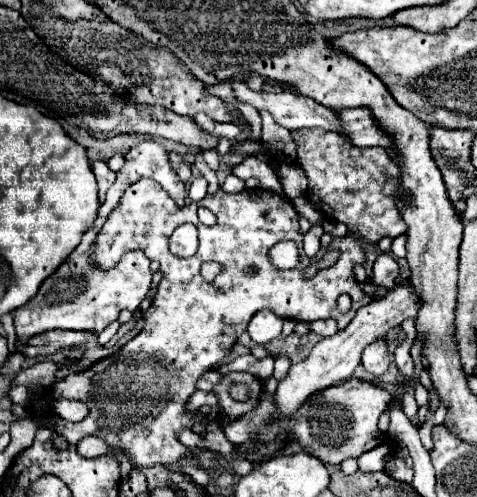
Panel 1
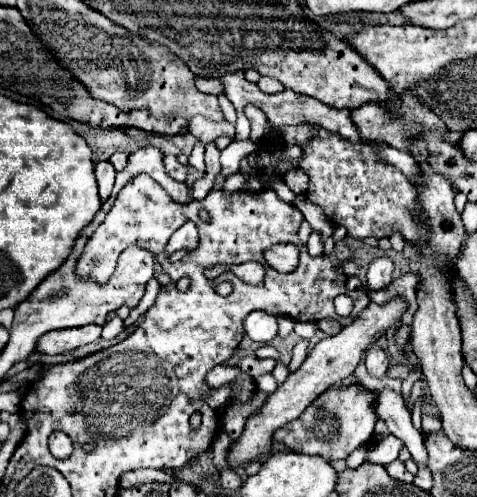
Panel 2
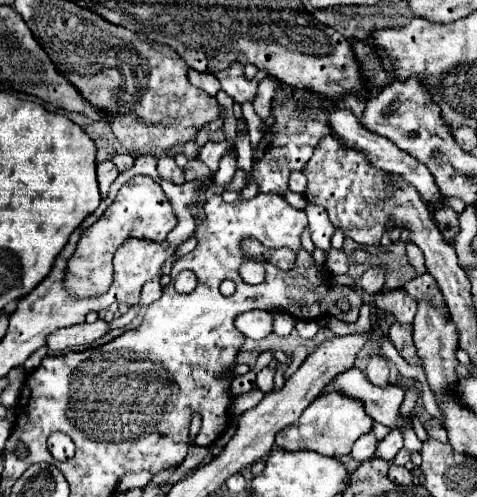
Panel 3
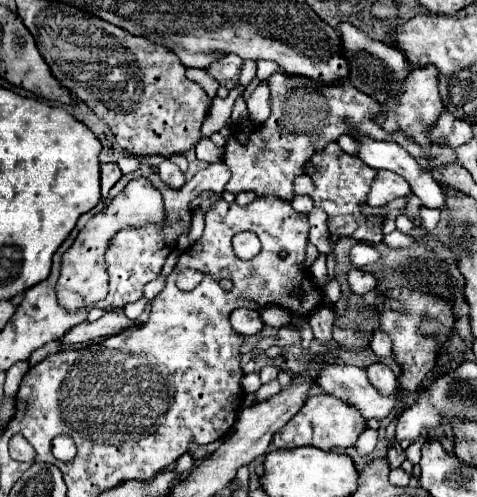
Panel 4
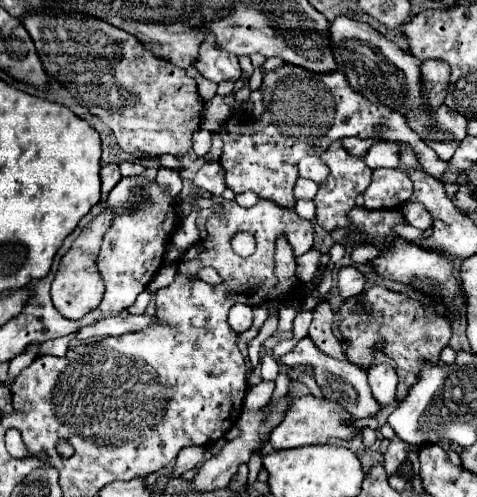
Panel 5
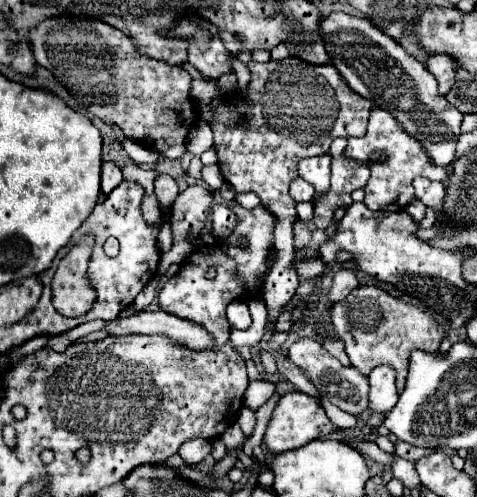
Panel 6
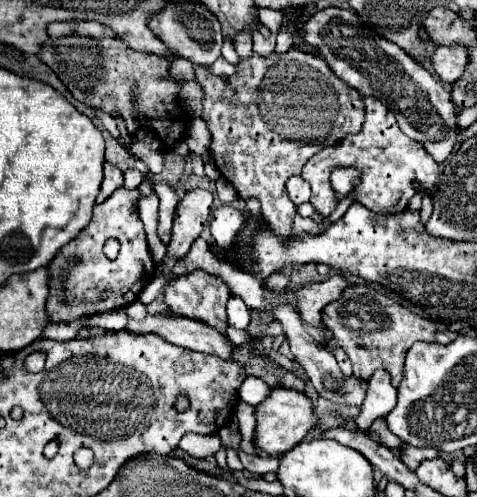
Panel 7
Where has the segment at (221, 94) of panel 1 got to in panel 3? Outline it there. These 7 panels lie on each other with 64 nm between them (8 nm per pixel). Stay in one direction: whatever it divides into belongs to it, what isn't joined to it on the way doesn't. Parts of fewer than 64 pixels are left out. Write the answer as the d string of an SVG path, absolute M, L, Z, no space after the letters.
M190 70L188 72L188 78L194 86L202 88L204 92L216 96L216 92L220 90L220 82L214 78L214 74L204 74L204 72L196 72L196 70Z

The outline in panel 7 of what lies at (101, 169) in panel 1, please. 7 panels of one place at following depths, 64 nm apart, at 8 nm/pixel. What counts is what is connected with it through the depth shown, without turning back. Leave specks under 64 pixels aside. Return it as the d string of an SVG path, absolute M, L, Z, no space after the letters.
M104 164L104 182L102 182L102 188L100 188L100 194L96 196L96 202L104 202L112 192L116 192L120 186L122 186L124 178L122 178L122 172L120 168L112 166L112 164Z

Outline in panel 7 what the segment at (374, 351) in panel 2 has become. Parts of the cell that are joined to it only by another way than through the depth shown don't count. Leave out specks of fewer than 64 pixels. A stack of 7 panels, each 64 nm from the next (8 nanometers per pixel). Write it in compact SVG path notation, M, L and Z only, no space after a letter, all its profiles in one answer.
M374 372L372 380L368 382L366 398L360 406L358 414L358 428L366 430L370 422L376 418L386 416L396 406L396 388L388 380L388 372Z

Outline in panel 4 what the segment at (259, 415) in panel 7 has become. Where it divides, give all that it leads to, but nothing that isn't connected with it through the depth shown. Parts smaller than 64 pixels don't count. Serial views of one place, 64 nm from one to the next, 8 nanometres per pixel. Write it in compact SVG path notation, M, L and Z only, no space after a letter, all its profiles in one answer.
M318 394L310 396L300 412L280 430L274 434L274 444L276 448L298 448L298 446L316 446L322 450L332 450L334 446L354 446L356 438L364 432L364 418L356 408L350 404L328 396L328 394Z

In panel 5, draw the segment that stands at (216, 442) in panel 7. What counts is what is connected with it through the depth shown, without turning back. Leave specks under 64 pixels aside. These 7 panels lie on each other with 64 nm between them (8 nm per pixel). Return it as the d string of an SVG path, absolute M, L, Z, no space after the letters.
M186 446L186 448L182 448L180 454L178 454L176 468L174 468L172 476L182 476L184 472L198 466L198 462L204 460L204 454L206 454L206 446Z

